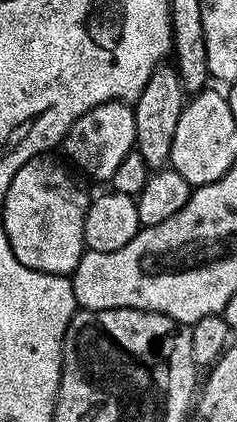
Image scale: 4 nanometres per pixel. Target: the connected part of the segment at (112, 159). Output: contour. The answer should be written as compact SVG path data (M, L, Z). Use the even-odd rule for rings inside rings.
M118 100L104 102L91 108L91 112L79 116L79 120L71 124L71 128L65 134L64 150L66 154L64 157L78 171L81 169L83 173L90 174L93 178L112 180L115 176L115 168L119 168L123 156L132 154L135 150L135 116L132 105Z

